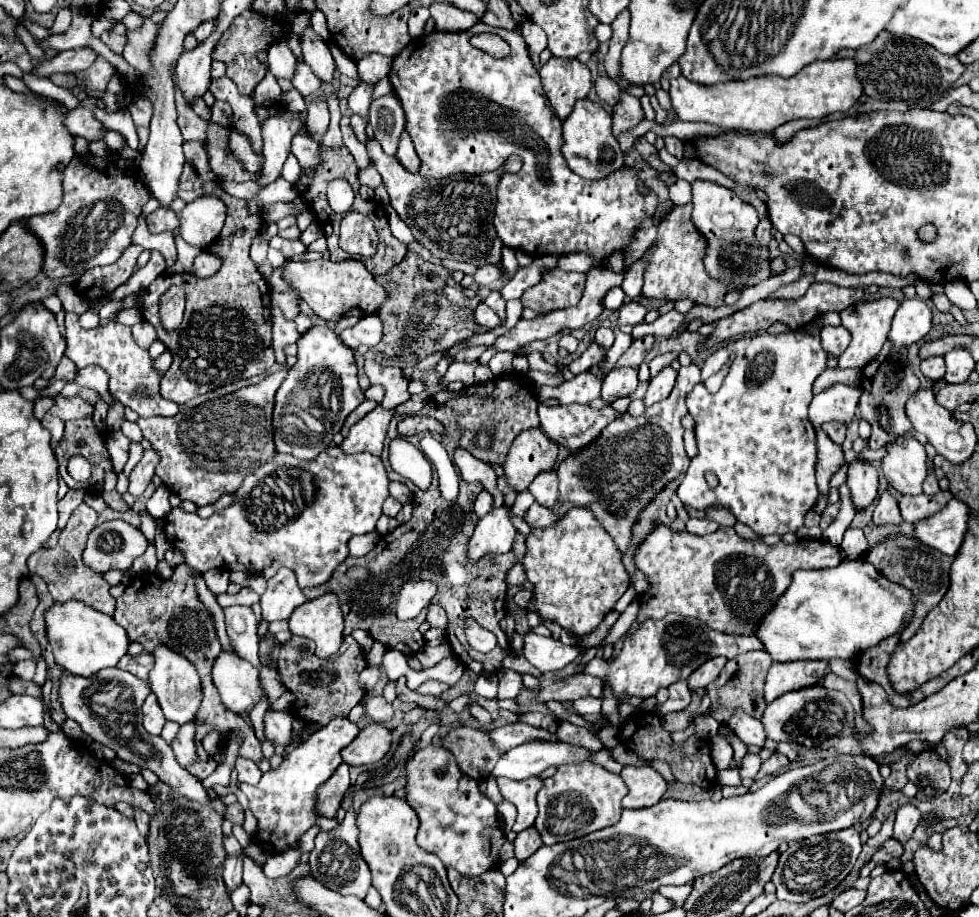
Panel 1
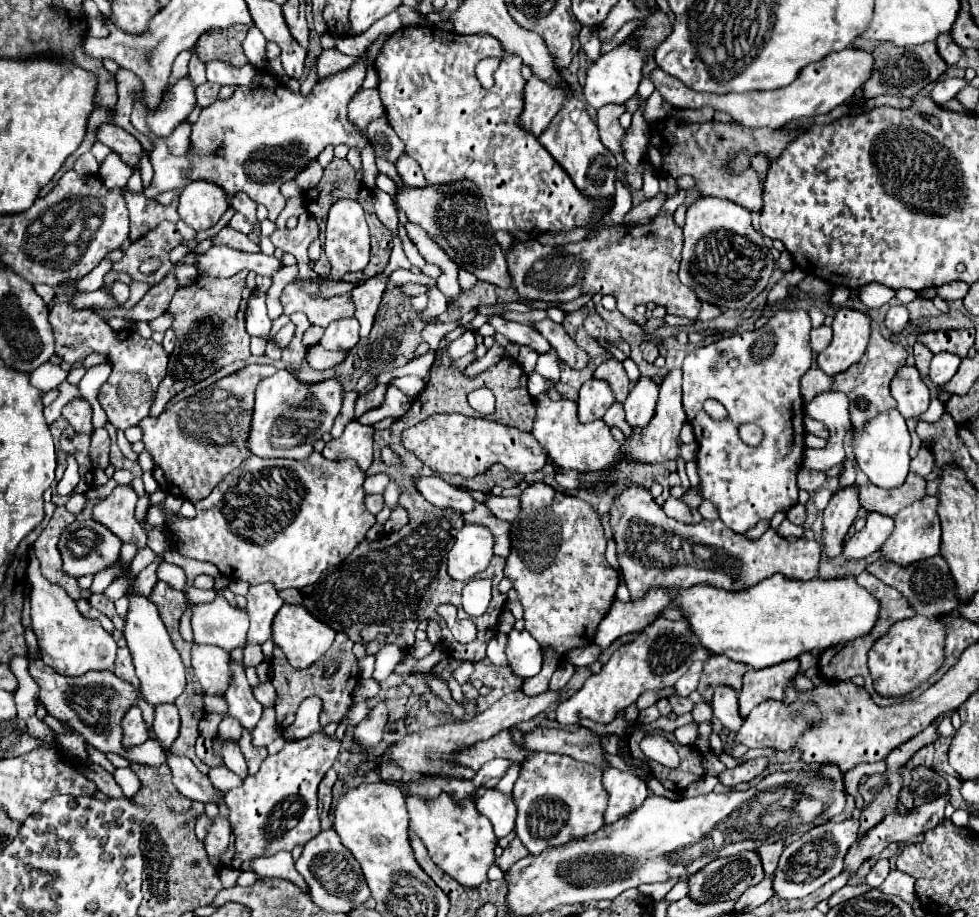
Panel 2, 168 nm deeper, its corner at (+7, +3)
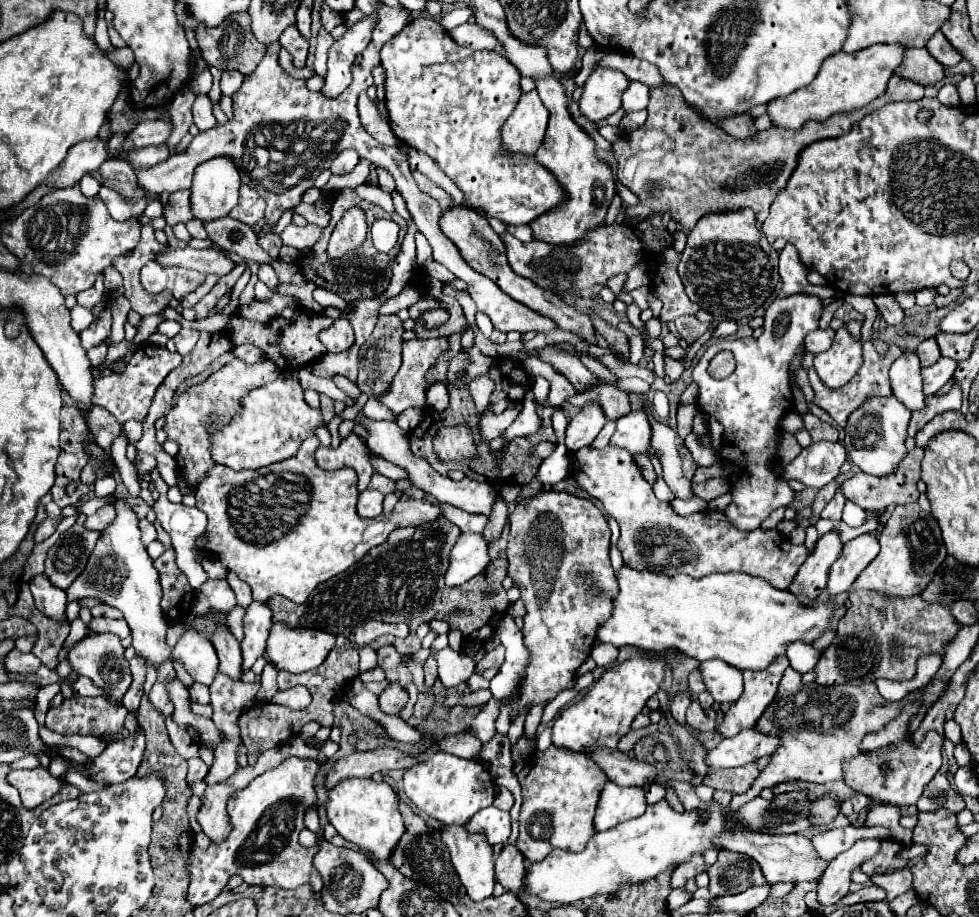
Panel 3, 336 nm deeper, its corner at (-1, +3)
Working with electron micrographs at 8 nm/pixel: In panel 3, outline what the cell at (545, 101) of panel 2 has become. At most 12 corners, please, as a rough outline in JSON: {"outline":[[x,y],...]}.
{"outline":[[538,90],[522,94],[502,126],[508,152],[534,154],[550,114]]}

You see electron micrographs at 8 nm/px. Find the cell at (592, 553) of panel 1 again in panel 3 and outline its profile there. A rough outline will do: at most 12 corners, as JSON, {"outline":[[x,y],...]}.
{"outline":[[592,500],[510,514],[524,706],[574,686],[618,582]]}

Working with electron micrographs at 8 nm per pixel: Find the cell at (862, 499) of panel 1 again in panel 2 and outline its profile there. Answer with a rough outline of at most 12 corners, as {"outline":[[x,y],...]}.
{"outline":[[856,486],[842,488],[824,510],[822,546],[842,552],[860,504]]}

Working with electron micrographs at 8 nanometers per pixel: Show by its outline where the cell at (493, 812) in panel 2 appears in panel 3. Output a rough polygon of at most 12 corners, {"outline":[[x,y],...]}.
{"outline":[[486,806],[466,824],[490,844],[510,838],[510,812]]}

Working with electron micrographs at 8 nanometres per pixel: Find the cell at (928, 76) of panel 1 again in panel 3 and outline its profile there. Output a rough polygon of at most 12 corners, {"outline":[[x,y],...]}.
{"outline":[[906,48],[894,74],[928,86],[944,66],[926,48]]}

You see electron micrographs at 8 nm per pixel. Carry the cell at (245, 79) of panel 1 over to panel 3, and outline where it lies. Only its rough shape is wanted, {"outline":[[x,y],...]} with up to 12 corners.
{"outline":[[248,14],[198,26],[206,64],[252,74],[266,54]]}

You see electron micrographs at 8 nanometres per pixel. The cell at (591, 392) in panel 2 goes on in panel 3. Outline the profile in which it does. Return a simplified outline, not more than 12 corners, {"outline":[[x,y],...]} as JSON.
{"outline":[[588,402],[566,428],[568,450],[592,444],[606,414]]}

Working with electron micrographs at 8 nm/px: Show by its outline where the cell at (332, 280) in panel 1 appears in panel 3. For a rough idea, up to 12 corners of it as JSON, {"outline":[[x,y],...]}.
{"outline":[[216,248],[166,250],[162,266],[182,266],[204,276],[226,276],[236,268]]}

